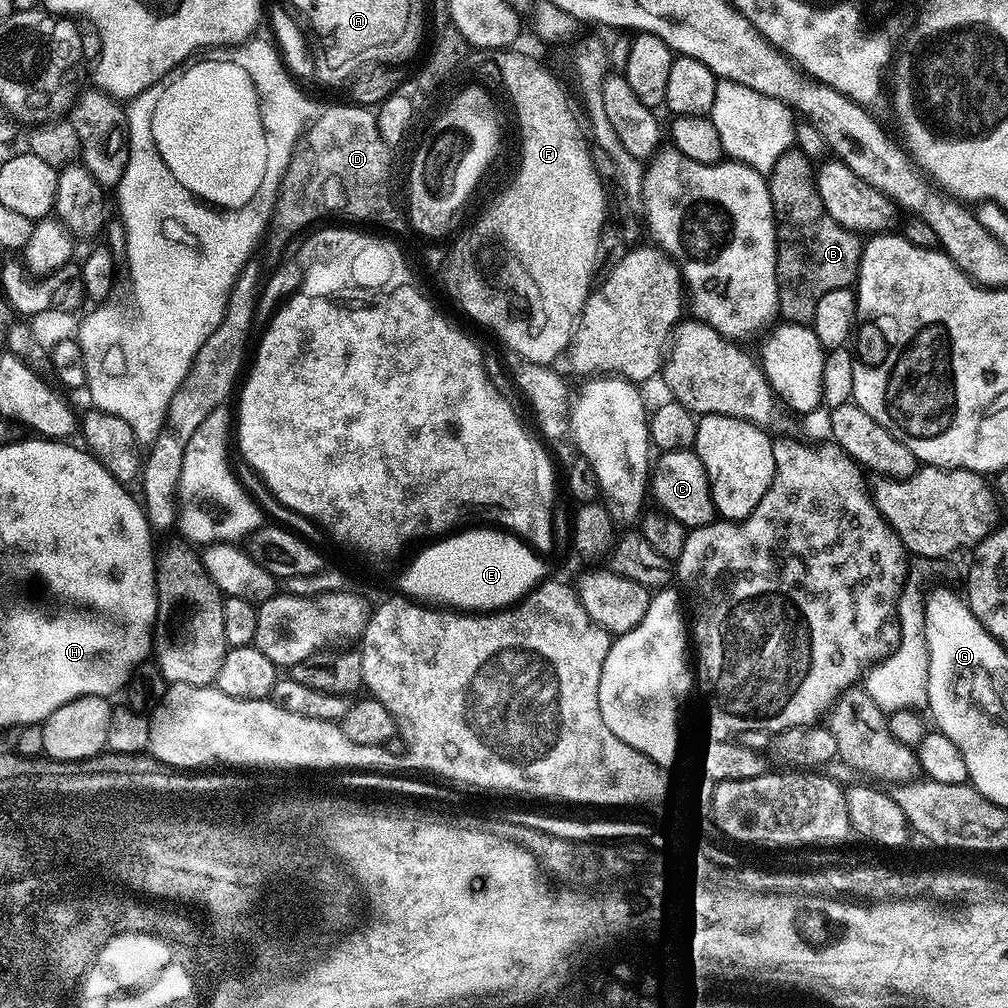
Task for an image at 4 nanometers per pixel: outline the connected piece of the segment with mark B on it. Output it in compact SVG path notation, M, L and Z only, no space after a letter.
M784 152L766 179L776 219L776 306L787 323L811 325L814 310L818 310L818 302L824 295L855 285L862 240L828 213L816 189L813 161L803 152Z

